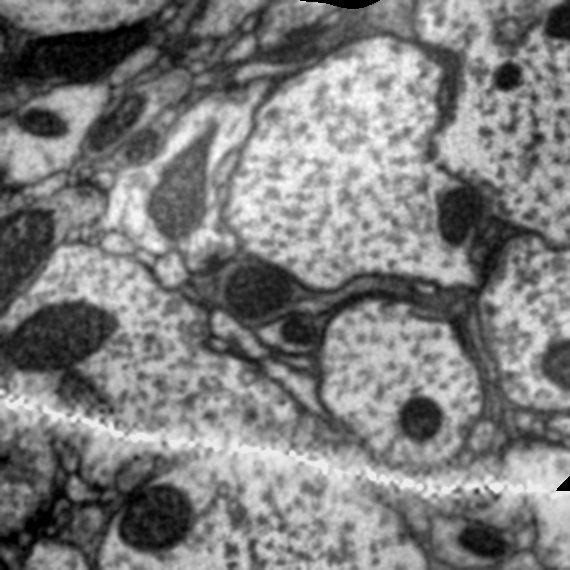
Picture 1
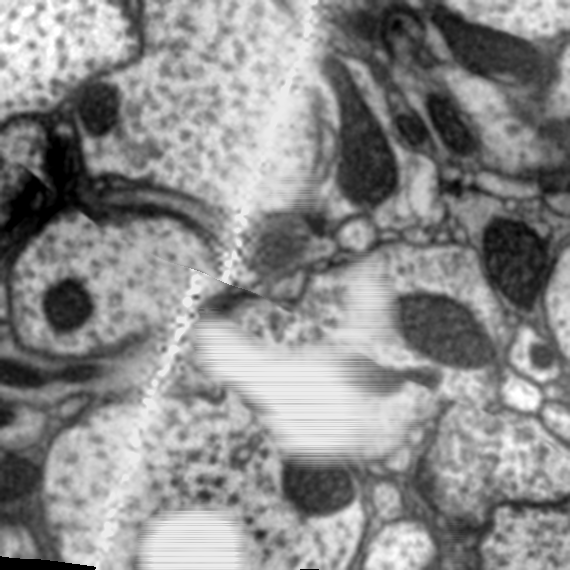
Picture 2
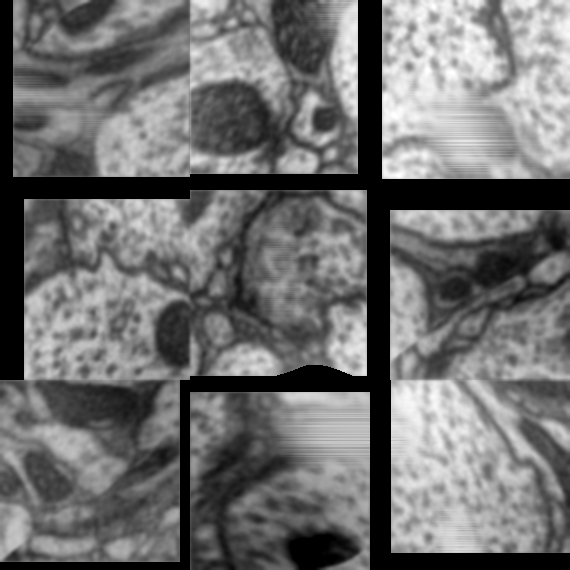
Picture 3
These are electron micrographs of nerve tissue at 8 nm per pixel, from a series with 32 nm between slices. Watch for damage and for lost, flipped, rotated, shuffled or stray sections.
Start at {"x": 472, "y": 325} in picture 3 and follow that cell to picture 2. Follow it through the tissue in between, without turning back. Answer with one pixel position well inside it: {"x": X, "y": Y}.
{"x": 288, "y": 288}

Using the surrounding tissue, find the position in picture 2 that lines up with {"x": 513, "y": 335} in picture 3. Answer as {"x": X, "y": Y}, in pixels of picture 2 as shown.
{"x": 333, "y": 299}

